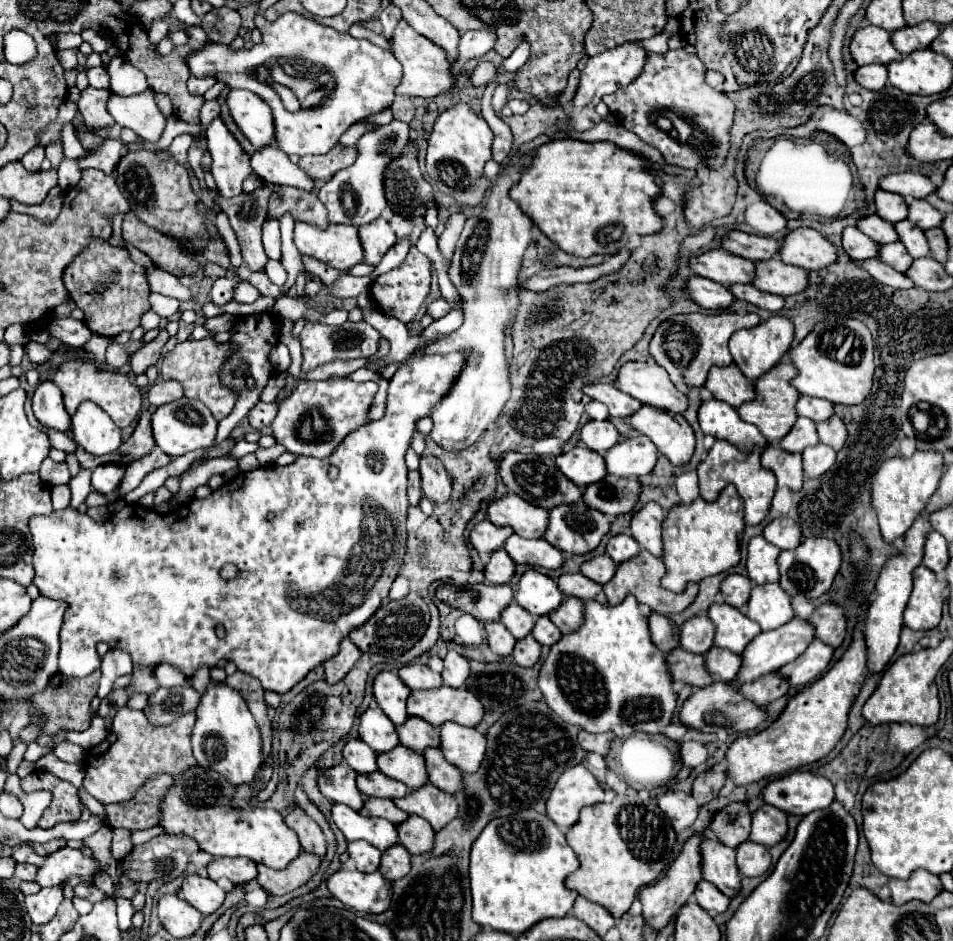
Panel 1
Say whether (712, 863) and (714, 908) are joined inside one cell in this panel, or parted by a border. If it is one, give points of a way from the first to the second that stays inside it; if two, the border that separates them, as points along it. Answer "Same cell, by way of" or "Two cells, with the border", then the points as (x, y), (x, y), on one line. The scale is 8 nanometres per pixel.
Two cells, with the border (704, 879), (707, 880), (707, 882), (714, 884), (723, 894), (725, 894), (725, 896), (728, 896), (730, 899)

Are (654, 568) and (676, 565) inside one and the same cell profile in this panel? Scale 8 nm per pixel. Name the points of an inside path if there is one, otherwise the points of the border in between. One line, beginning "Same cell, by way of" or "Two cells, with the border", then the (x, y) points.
Two cells, with the border (662, 557), (663, 562), (666, 566), (666, 574), (665, 577), (661, 580), (661, 584), (667, 590), (676, 593), (683, 593), (690, 583), (698, 583)

